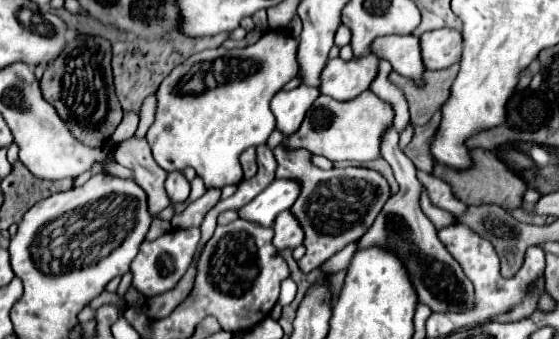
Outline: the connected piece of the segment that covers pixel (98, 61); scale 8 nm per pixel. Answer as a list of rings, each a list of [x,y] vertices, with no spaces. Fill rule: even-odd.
[[[81,21],[81,25],[73,27],[73,33],[67,35],[63,51],[47,63],[41,77],[41,93],[51,105],[55,105],[59,117],[63,117],[73,137],[85,145],[103,145],[121,123],[123,109],[115,93],[107,93],[113,91],[111,41],[89,33],[85,23],[87,21]]]

